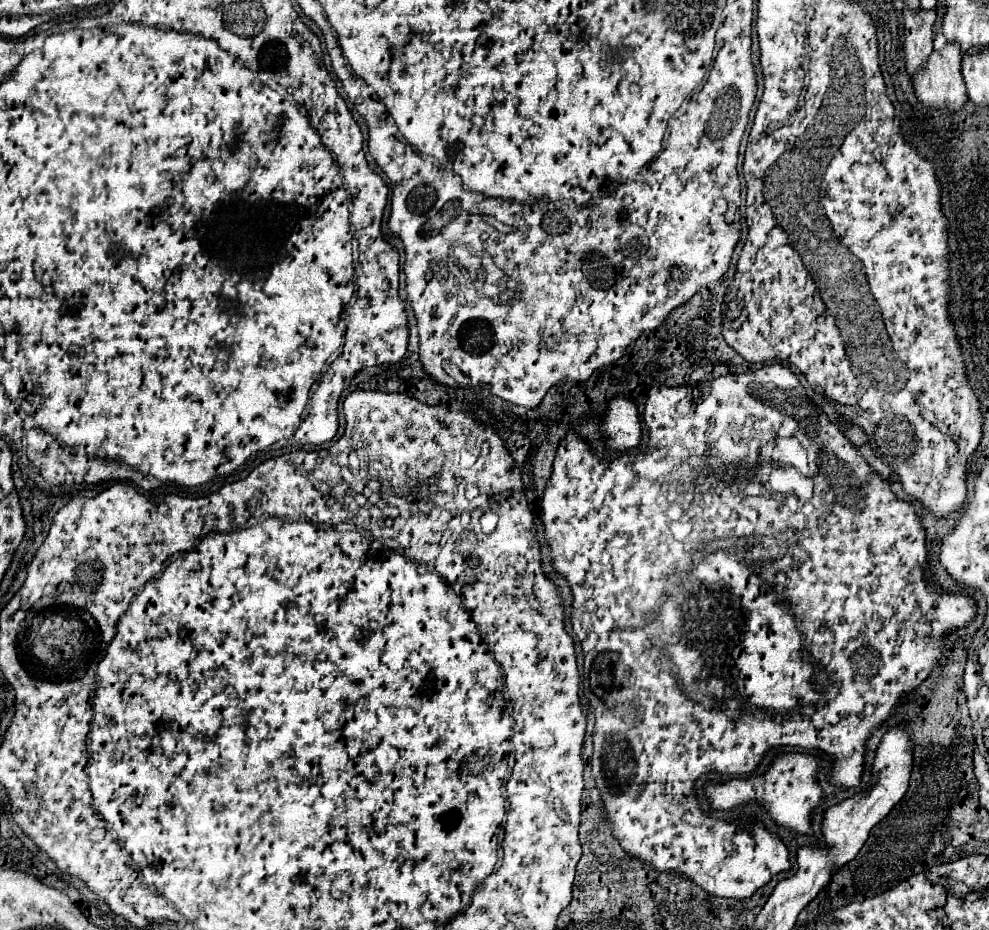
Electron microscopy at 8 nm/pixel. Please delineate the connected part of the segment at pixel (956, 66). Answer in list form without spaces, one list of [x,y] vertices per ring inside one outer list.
[[[948,42],[942,50],[934,50],[914,76],[916,96],[930,106],[960,110],[968,100],[960,62],[962,50],[956,42]]]

